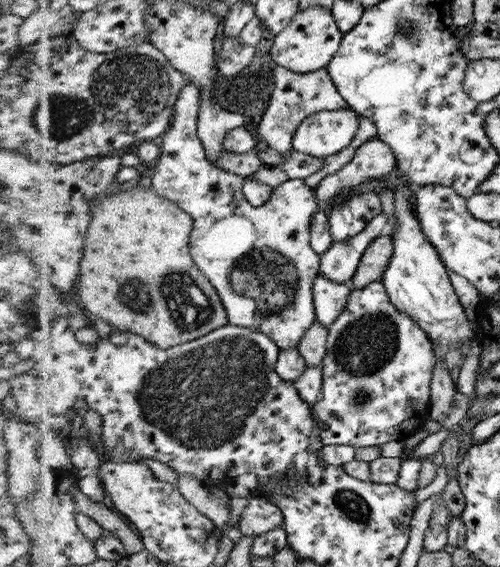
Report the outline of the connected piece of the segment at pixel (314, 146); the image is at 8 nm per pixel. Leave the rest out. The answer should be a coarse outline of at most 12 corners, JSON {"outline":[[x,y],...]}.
{"outline":[[352,106],[299,123],[294,149],[324,159],[350,146]]}

